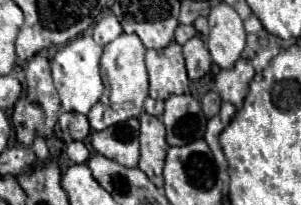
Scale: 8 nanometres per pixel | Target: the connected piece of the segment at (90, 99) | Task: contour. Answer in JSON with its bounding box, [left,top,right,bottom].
[51,34,103,114]

